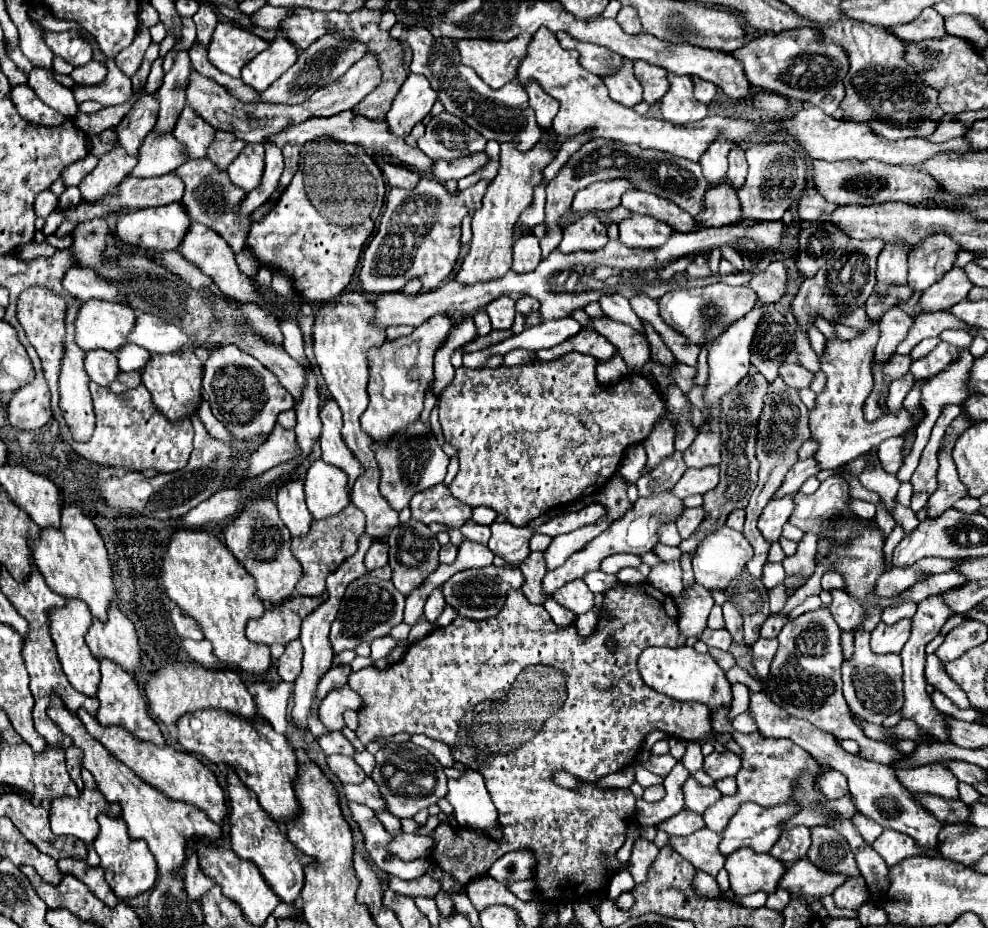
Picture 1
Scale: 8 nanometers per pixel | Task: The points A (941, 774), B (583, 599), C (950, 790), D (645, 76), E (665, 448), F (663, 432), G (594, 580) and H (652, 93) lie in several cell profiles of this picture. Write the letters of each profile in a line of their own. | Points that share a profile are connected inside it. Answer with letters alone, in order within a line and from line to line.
A C
B
D H
E F
G

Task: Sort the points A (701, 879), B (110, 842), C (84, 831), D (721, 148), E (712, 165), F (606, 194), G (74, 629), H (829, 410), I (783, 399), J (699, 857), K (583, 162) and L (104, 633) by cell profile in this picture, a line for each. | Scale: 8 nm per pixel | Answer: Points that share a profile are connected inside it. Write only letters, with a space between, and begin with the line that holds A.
A
B
C
D E
F
G
H
I
J
K
L

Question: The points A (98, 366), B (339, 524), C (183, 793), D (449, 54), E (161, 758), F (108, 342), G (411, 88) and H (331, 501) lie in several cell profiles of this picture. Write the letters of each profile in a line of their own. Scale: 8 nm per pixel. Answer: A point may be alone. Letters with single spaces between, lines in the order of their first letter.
A
B
C E
D
F
G
H

